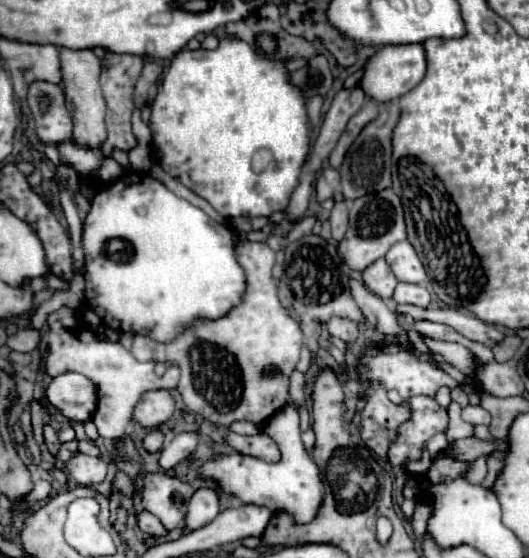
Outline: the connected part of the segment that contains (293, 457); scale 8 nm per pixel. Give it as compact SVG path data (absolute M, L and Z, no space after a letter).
M293 404L283 406L265 424L264 432L279 446L281 462L269 464L259 458L233 452L233 454L215 454L197 468L201 480L215 482L225 494L237 496L243 504L257 504L269 510L283 510L295 516L299 524L311 522L317 514L317 508L323 498L323 484L319 478L319 468L303 448L301 430L299 430L299 412Z

